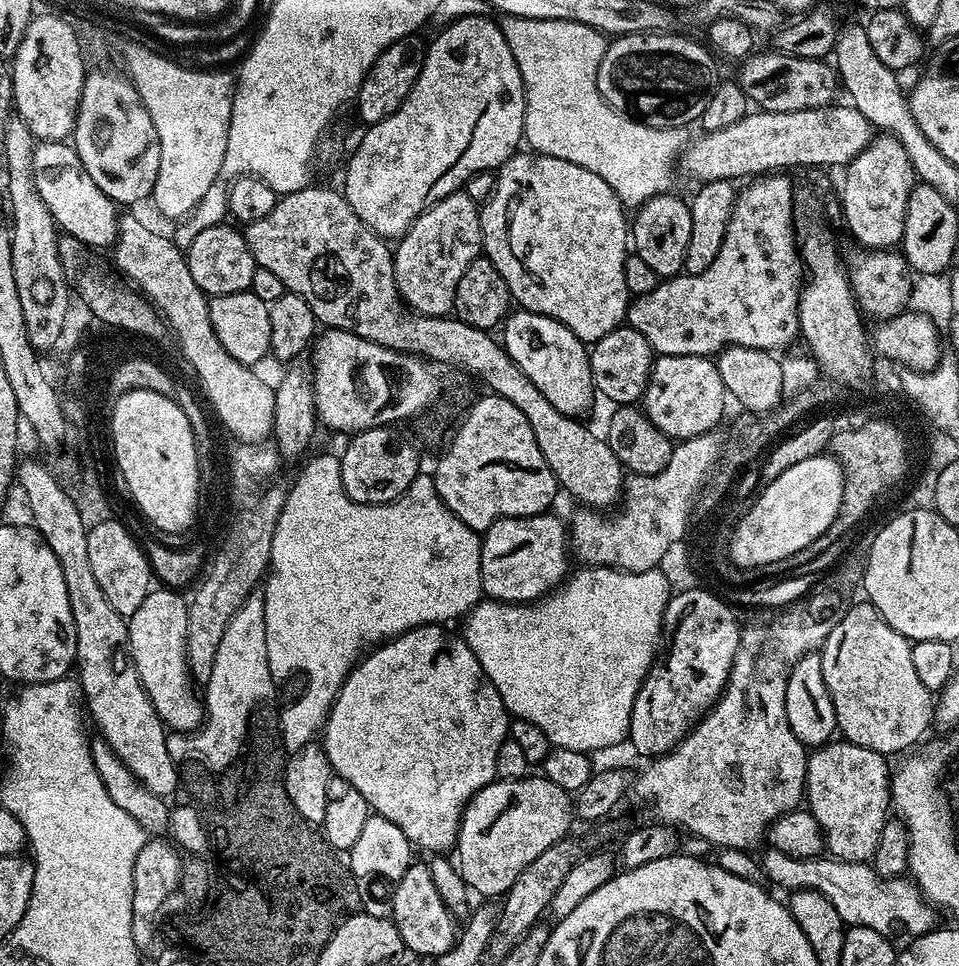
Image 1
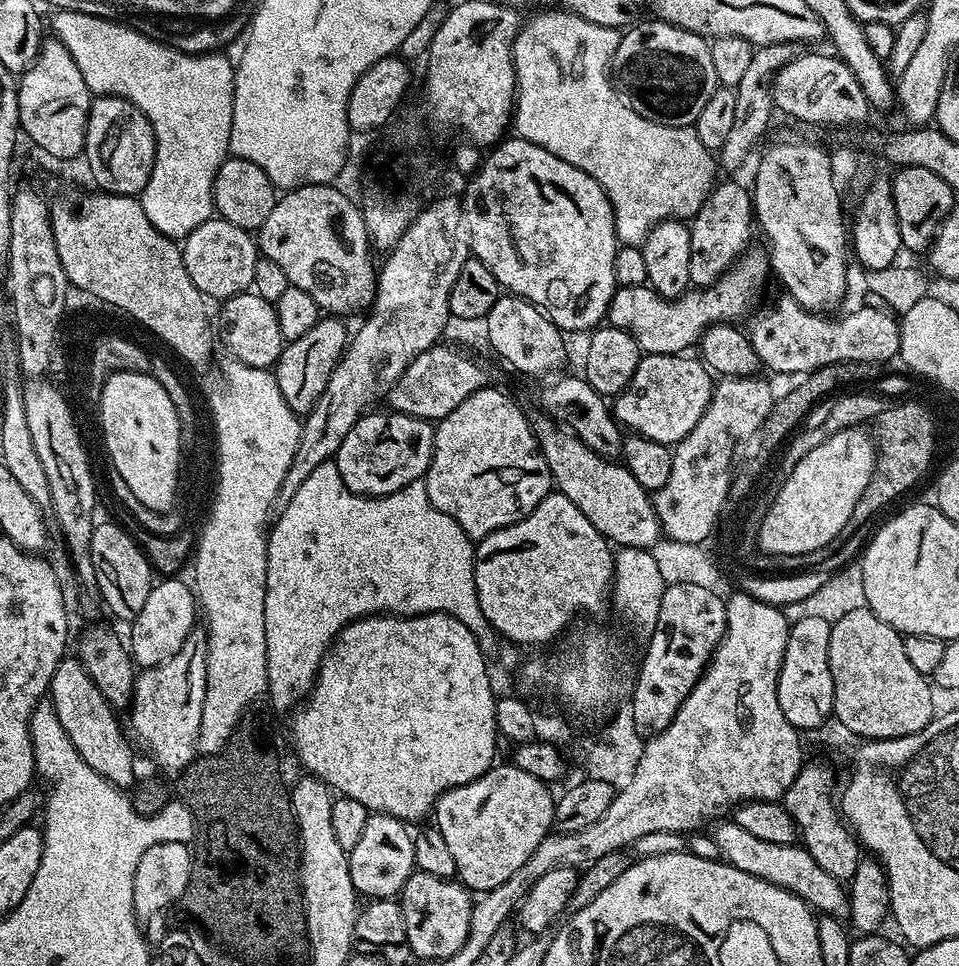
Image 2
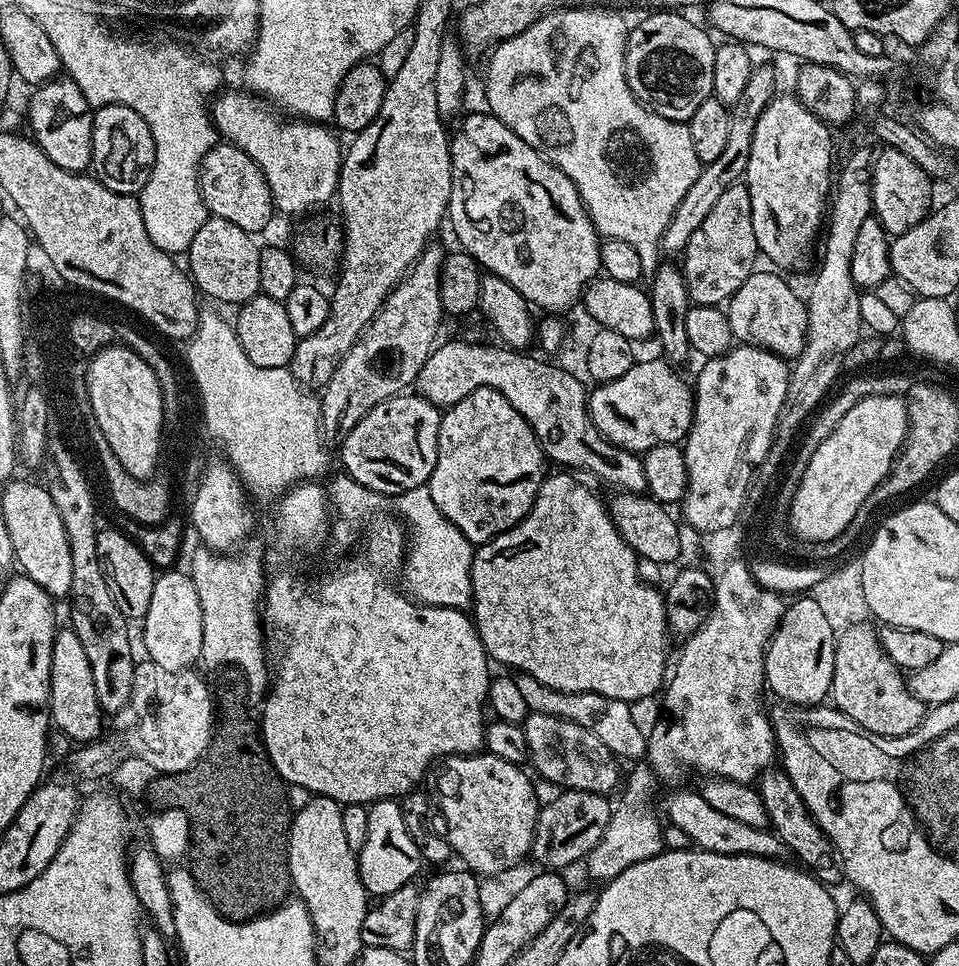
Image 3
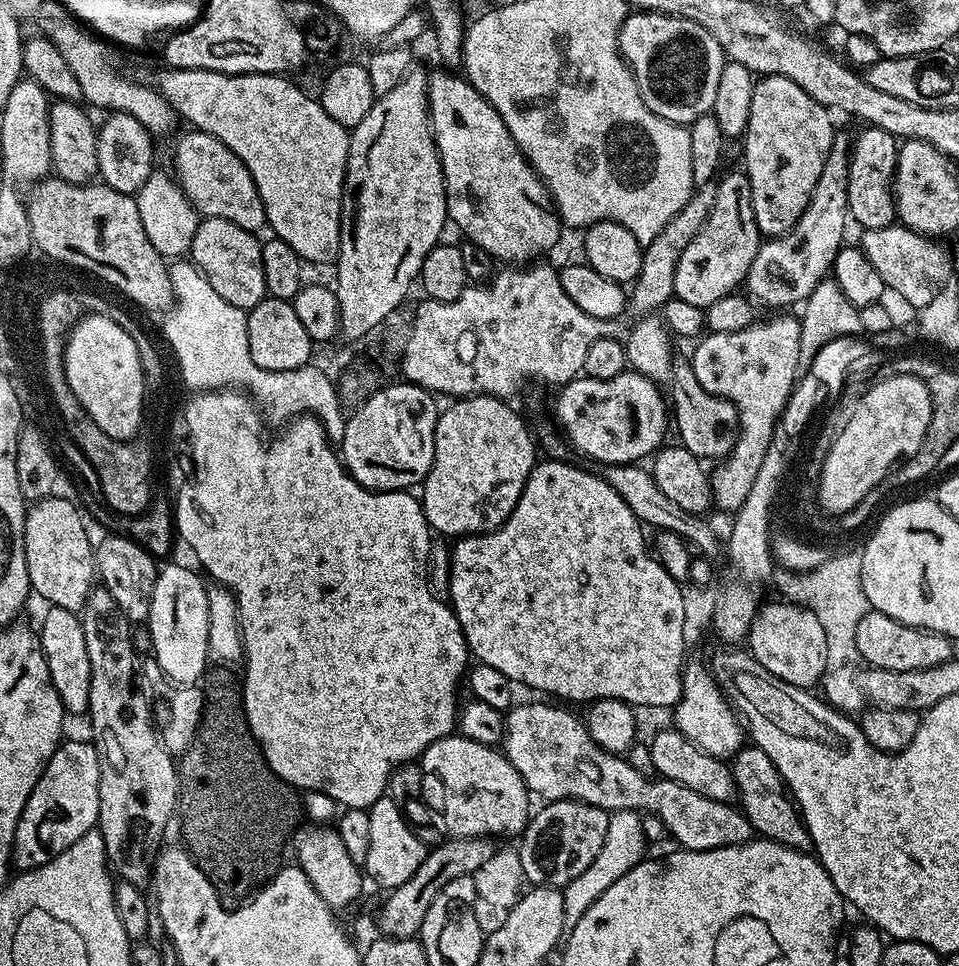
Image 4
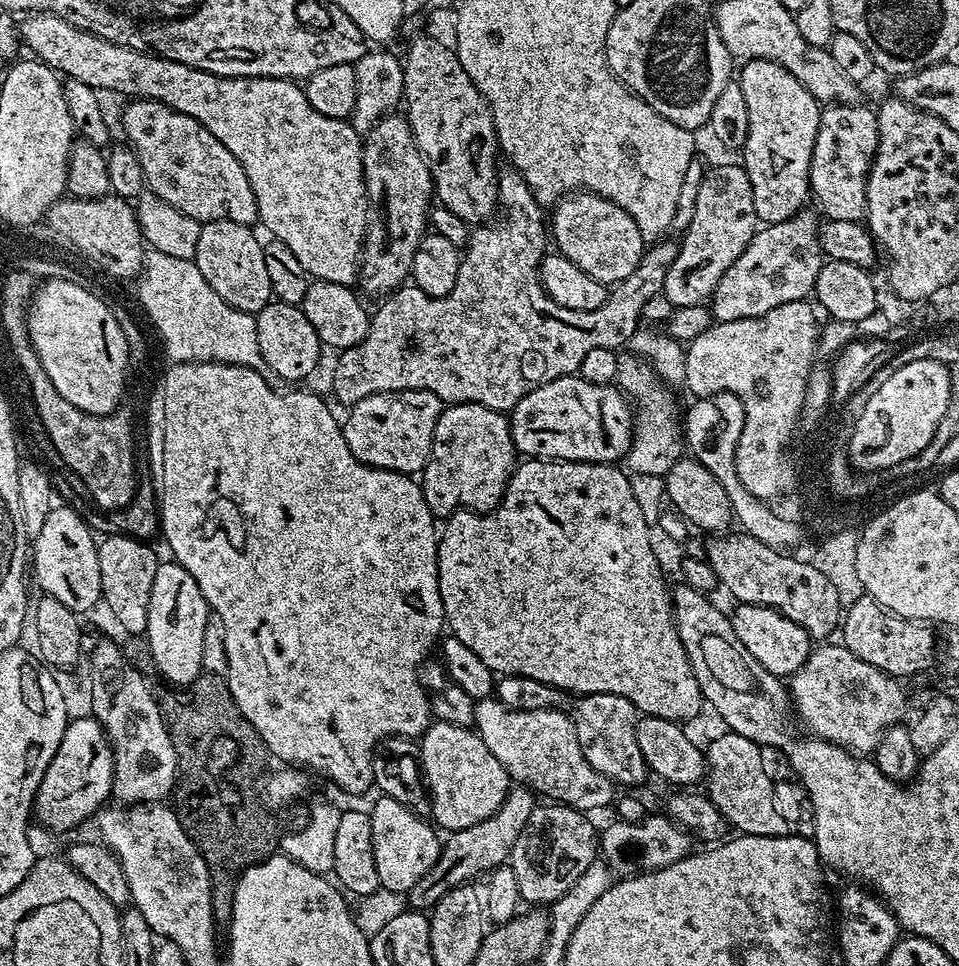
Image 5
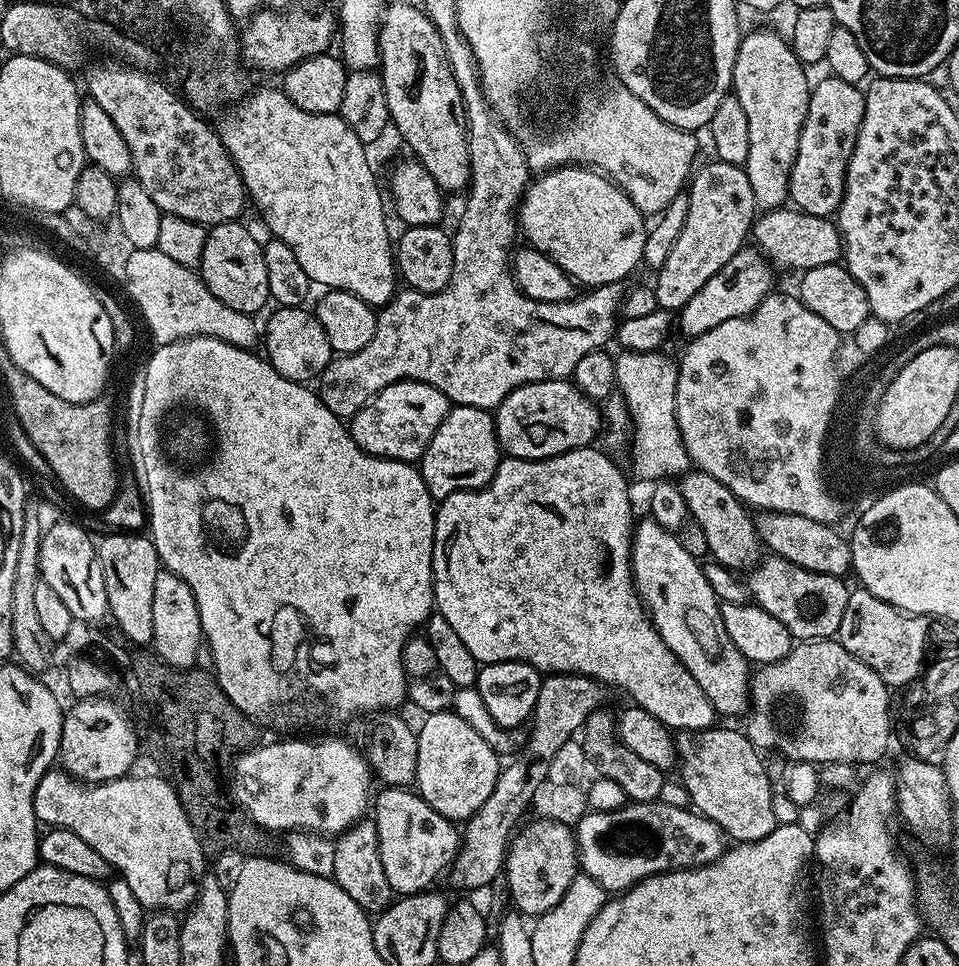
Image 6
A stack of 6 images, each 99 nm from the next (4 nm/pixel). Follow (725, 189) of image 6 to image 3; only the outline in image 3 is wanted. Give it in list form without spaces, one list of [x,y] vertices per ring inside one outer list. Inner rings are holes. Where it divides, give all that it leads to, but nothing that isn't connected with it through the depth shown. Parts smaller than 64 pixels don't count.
[[[747,183],[731,184],[718,197],[718,203],[710,209],[702,226],[694,230],[690,242],[683,250],[682,259],[686,290],[693,305],[723,305],[740,289],[742,282],[750,278],[757,267],[758,249]]]

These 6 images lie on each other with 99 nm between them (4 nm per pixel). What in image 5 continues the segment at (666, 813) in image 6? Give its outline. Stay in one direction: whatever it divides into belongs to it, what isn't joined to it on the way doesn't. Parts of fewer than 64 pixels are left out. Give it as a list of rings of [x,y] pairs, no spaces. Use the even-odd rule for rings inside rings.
[[[647,815],[639,822],[614,821],[601,831],[598,846],[601,857],[611,873],[622,878],[639,875],[643,871],[656,871],[680,861],[691,853],[693,839],[687,829],[682,828],[671,817]]]

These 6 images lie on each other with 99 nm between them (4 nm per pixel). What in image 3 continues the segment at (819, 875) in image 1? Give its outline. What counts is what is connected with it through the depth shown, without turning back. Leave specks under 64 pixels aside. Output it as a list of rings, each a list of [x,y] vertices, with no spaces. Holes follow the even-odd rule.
[[[680,790],[669,791],[672,793],[664,804],[664,812],[668,815],[667,823],[681,829],[697,849],[731,856],[761,856],[771,860],[780,860],[789,855],[788,847],[778,839],[771,827],[745,826],[743,822],[714,810],[714,806],[710,806],[710,802],[706,802],[706,798],[702,798],[699,791],[676,791]]]

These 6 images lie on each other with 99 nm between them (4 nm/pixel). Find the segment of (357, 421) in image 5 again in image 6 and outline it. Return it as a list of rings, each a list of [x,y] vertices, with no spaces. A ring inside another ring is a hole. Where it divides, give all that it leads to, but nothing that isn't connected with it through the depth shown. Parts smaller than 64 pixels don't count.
[[[399,380],[386,386],[360,408],[350,420],[354,442],[362,451],[372,456],[384,456],[387,460],[419,461],[424,455],[430,438],[446,418],[450,402],[442,390],[417,380]]]

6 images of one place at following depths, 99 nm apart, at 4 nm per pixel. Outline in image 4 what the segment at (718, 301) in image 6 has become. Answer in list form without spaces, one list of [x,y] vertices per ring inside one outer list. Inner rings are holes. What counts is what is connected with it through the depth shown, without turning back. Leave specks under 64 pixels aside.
[[[833,135],[832,145],[826,154],[826,166],[822,166],[822,174],[818,174],[818,182],[810,194],[810,202],[798,218],[798,222],[784,236],[765,239],[760,245],[758,254],[754,254],[754,262],[750,262],[746,292],[757,305],[769,304],[776,310],[784,310],[787,304],[799,305],[805,301],[819,283],[831,273],[832,264],[840,249],[845,247],[844,231],[850,225],[848,214],[848,158],[852,151],[852,140],[849,137]]]

